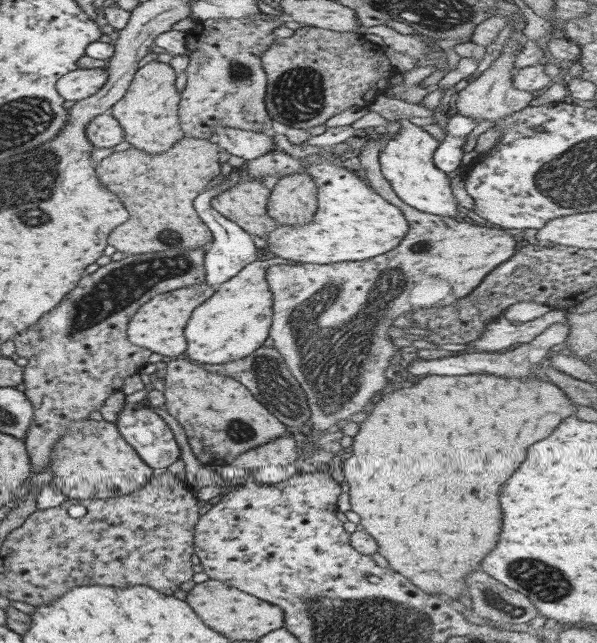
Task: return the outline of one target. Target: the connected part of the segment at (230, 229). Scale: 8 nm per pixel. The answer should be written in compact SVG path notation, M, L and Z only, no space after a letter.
M240 167L232 168L218 184L211 186L211 188L207 188L205 192L201 192L201 194L193 200L195 212L199 214L199 218L201 218L212 234L212 241L204 250L204 261L202 262L204 270L203 282L209 283L210 286L217 286L226 282L229 278L235 276L246 264L256 259L255 247L258 241L254 239L252 235L247 234L242 228L235 226L225 219L224 216L221 216L209 204L213 196L217 196L217 194L221 194L223 190L227 190L227 188L239 184L241 181L237 173L239 169Z

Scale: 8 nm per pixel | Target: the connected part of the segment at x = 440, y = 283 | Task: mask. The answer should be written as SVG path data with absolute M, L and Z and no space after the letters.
M365 137L355 153L363 177L367 177L368 186L375 193L379 193L381 198L399 207L408 222L407 234L401 238L401 242L387 254L379 254L367 260L337 261L326 265L275 264L267 266L265 270L264 278L272 297L272 320L268 336L273 341L272 348L282 356L285 366L303 389L310 410L309 432L305 434L303 445L298 449L298 458L301 460L309 458L315 450L319 450L319 447L315 446L317 438L335 429L341 420L348 421L349 416L363 412L369 400L387 384L387 378L383 374L392 359L401 355L399 350L404 350L392 344L387 335L391 322L414 309L427 306L445 307L468 296L495 266L511 258L519 240L513 238L505 229L458 222L455 219L419 212L404 205L380 173L377 140Z

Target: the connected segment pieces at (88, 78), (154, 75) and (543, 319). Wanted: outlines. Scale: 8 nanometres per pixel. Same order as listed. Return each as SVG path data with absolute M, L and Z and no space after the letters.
M104 67L73 70L55 82L55 90L63 100L78 101L97 92L107 81Z
M151 60L137 68L125 93L111 106L109 114L119 122L123 141L145 154L161 154L183 138L179 125L180 93L174 88L175 70L167 63Z
M551 309L550 312L519 325L513 325L500 315L485 325L484 331L477 336L478 340L470 341L466 345L473 346L480 352L495 352L511 349L515 343L531 343L545 328L553 324L565 324L566 314Z

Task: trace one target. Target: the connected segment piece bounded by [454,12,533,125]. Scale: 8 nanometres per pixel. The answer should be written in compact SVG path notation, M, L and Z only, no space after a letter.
M515 12L515 14L509 14L511 19L511 30L509 35L501 46L501 52L499 56L489 64L487 70L481 72L477 77L473 79L470 84L467 84L462 91L456 94L454 102L455 112L461 114L461 116L467 116L467 118L473 118L476 124L479 122L489 120L489 122L495 122L509 116L511 112L517 112L521 108L528 106L528 102L533 98L530 93L516 90L512 86L512 74L515 72L513 69L513 59L519 52L519 44L524 41L525 37L522 34L522 30L525 26L525 18L523 14Z

